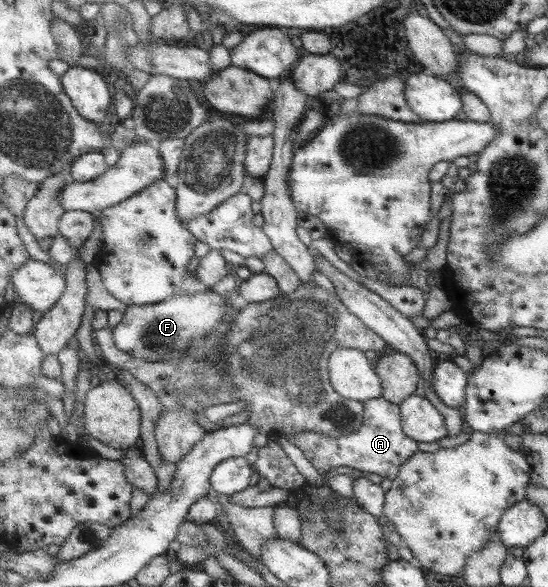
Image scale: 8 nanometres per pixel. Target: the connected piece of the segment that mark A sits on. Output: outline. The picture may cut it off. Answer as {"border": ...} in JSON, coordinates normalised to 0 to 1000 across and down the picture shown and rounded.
{"border":[[[703,675],[668,687],[666,721],[655,734],[641,741],[595,743],[586,736],[555,734],[535,741],[533,755],[544,760],[573,796],[588,807],[600,806],[611,796],[644,796],[670,806],[688,806],[699,814],[723,818],[734,796],[761,775],[765,750],[743,741],[734,719],[734,693]]]}

